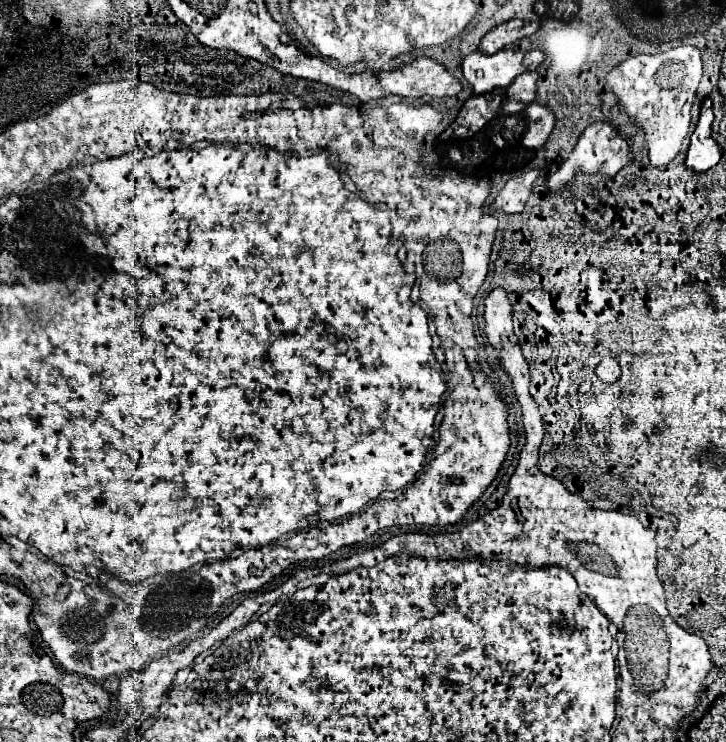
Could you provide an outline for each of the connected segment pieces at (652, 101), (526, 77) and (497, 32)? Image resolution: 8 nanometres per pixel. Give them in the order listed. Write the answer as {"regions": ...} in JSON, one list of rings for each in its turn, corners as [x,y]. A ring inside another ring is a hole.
{"regions":[[[[679,46],[655,56],[637,54],[615,66],[605,80],[629,120],[643,130],[649,162],[653,166],[671,162],[679,154],[683,138],[689,132],[689,110],[701,80],[701,50],[695,46]]],[[[525,72],[513,80],[505,88],[505,100],[501,104],[503,114],[517,114],[521,112],[527,104],[533,102],[535,96],[535,82],[537,82],[537,72]]],[[[507,20],[495,28],[491,28],[481,44],[479,44],[479,52],[483,54],[495,54],[499,50],[503,50],[505,46],[513,44],[515,40],[521,40],[529,34],[533,34],[537,30],[535,22],[525,22],[525,20]]]]}

